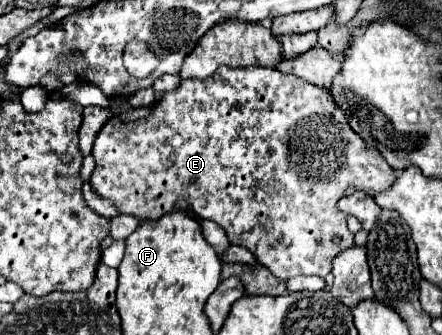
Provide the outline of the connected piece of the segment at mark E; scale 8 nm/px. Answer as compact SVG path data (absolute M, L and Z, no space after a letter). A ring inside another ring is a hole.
M220 68L210 80L182 80L180 86L172 92L166 92L160 102L146 108L130 108L110 118L110 122L104 124L104 128L96 136L92 156L96 160L96 168L92 172L90 186L100 198L110 200L120 214L132 214L138 220L158 220L166 212L174 210L176 204L176 208L192 212L198 218L216 222L220 228L224 228L232 244L248 248L256 256L258 264L266 266L280 280L288 280L294 276L320 276L320 278L328 276L334 256L354 246L354 236L346 226L346 216L342 216L342 212L336 210L336 202L342 198L344 190L358 188L372 196L378 192L386 192L396 182L396 170L382 158L382 154L374 146L368 146L352 130L346 112L334 102L328 90L314 88L314 84L300 80L298 76L282 74L276 68L242 68L242 70ZM334 236L340 236L342 242L334 244L332 242Z

